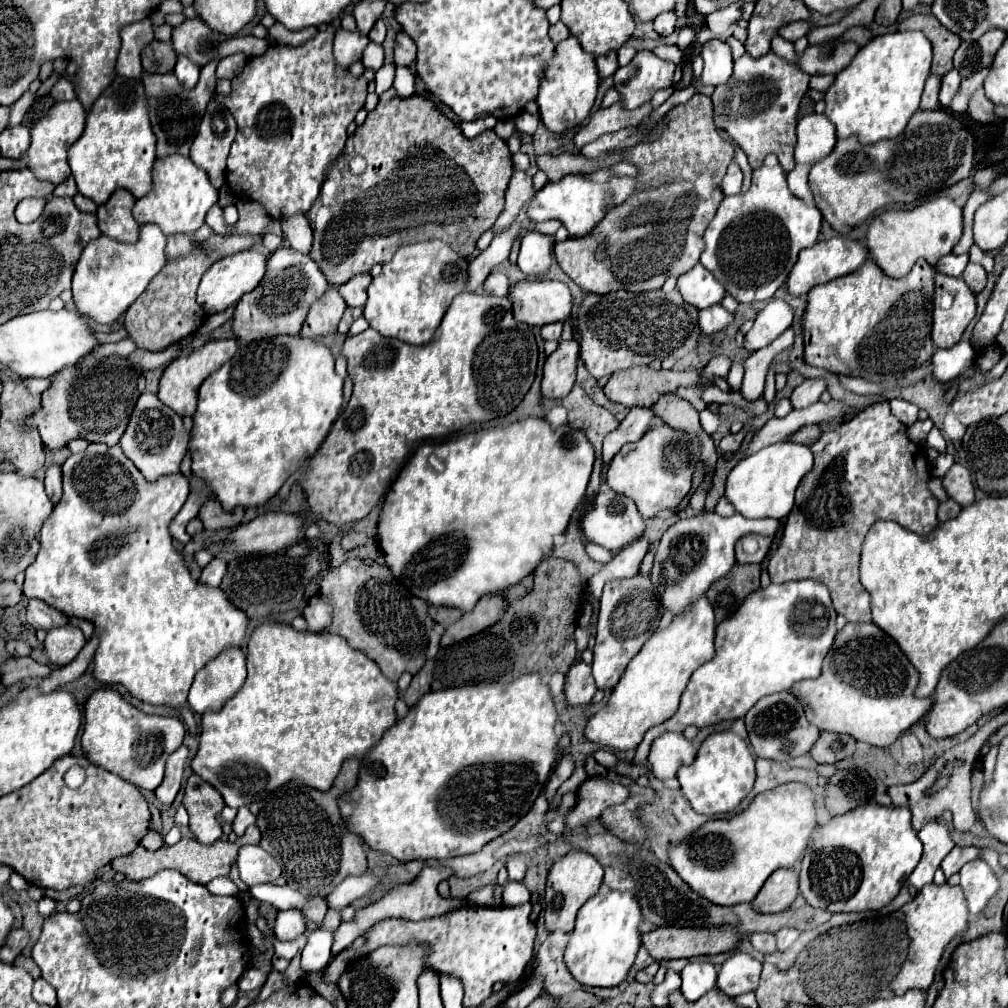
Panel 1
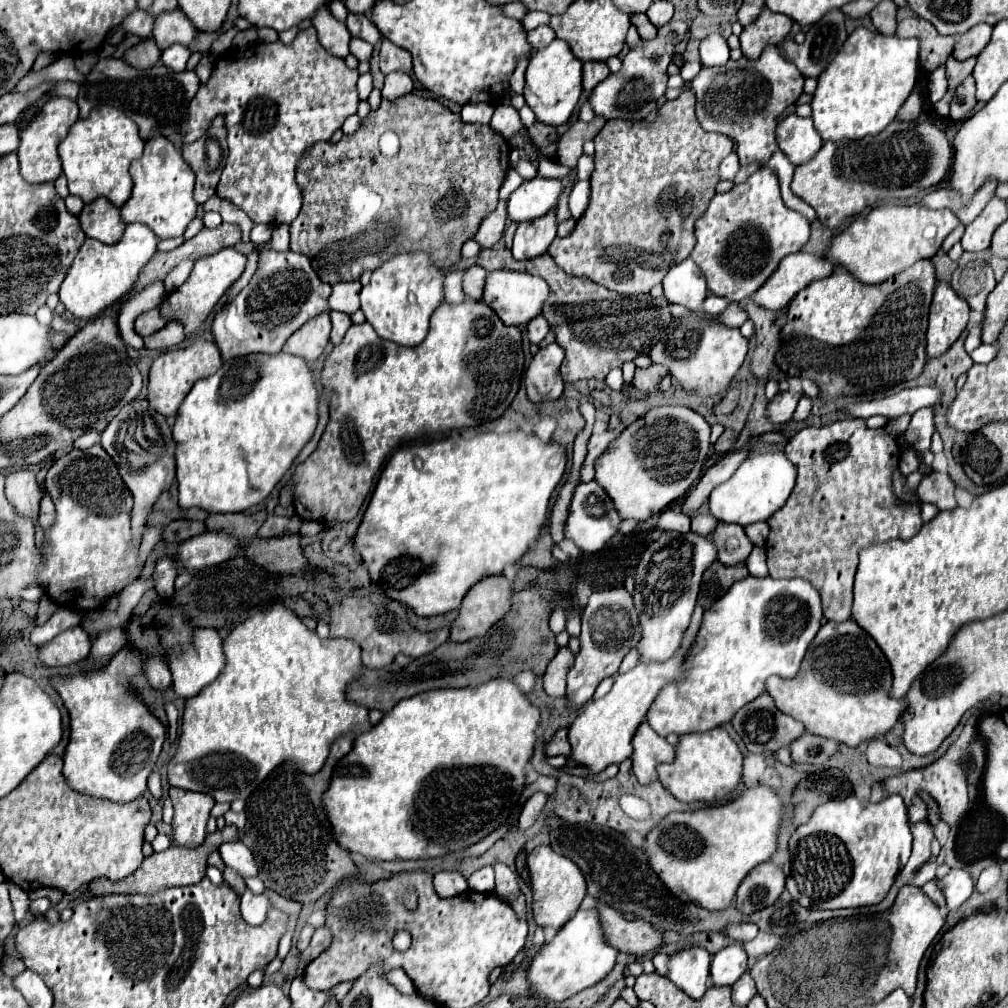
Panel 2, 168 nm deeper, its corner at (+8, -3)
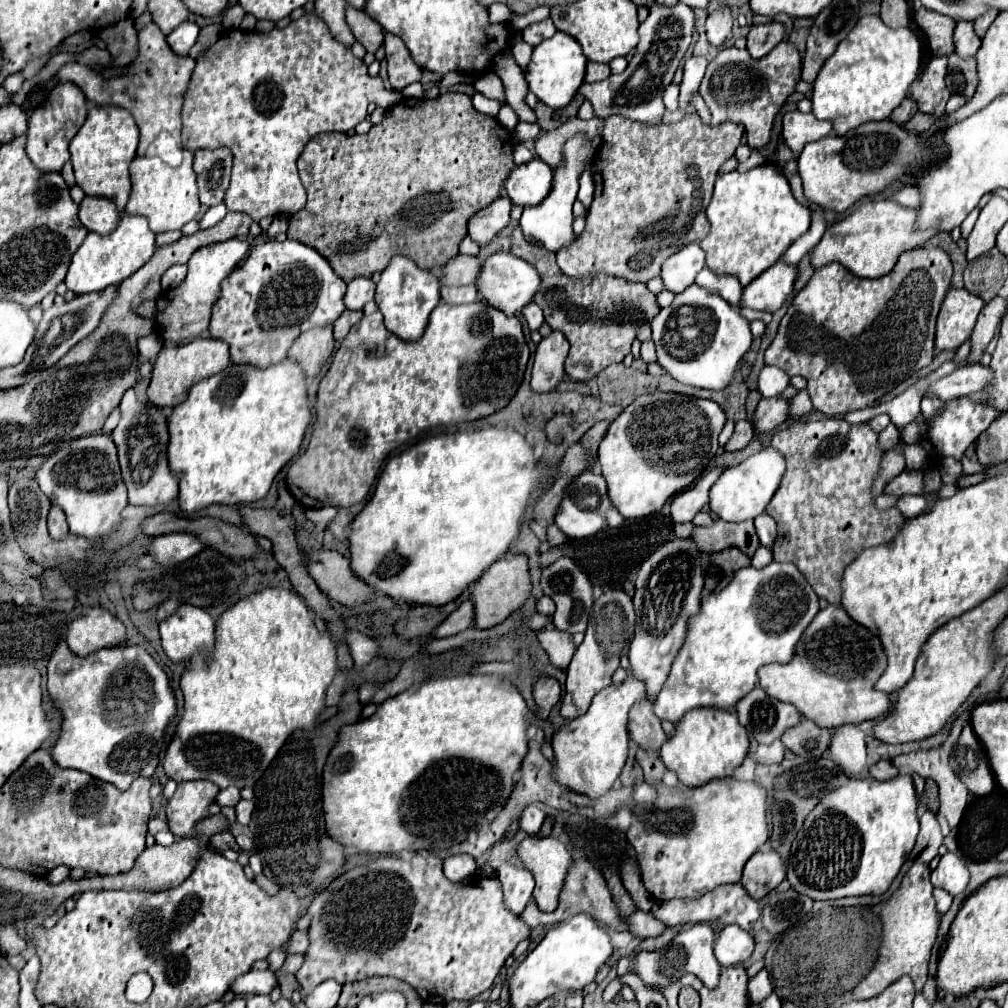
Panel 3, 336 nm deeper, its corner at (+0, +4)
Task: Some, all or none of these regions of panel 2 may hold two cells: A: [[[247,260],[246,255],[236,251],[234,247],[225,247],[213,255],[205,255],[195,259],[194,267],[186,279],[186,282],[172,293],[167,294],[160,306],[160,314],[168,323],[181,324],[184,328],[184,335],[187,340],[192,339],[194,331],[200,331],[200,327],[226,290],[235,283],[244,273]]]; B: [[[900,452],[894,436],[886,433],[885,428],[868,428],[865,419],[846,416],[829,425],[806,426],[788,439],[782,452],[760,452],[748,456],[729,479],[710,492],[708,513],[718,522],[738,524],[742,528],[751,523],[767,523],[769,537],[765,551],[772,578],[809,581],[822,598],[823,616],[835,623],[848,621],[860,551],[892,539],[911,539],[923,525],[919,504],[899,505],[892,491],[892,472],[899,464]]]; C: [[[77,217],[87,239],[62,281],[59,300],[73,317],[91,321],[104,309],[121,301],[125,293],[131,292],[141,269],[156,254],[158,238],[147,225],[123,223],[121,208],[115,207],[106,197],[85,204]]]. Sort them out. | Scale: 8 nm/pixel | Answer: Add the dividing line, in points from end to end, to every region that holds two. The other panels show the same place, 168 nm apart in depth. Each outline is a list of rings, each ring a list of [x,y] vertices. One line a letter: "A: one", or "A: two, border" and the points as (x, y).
A: one
B: two, border (780, 452), (795, 467), (795, 481), (787, 499), (765, 522)
C: two, border (126, 224), (121, 236), (113, 243), (102, 242), (90, 237), (87, 238)

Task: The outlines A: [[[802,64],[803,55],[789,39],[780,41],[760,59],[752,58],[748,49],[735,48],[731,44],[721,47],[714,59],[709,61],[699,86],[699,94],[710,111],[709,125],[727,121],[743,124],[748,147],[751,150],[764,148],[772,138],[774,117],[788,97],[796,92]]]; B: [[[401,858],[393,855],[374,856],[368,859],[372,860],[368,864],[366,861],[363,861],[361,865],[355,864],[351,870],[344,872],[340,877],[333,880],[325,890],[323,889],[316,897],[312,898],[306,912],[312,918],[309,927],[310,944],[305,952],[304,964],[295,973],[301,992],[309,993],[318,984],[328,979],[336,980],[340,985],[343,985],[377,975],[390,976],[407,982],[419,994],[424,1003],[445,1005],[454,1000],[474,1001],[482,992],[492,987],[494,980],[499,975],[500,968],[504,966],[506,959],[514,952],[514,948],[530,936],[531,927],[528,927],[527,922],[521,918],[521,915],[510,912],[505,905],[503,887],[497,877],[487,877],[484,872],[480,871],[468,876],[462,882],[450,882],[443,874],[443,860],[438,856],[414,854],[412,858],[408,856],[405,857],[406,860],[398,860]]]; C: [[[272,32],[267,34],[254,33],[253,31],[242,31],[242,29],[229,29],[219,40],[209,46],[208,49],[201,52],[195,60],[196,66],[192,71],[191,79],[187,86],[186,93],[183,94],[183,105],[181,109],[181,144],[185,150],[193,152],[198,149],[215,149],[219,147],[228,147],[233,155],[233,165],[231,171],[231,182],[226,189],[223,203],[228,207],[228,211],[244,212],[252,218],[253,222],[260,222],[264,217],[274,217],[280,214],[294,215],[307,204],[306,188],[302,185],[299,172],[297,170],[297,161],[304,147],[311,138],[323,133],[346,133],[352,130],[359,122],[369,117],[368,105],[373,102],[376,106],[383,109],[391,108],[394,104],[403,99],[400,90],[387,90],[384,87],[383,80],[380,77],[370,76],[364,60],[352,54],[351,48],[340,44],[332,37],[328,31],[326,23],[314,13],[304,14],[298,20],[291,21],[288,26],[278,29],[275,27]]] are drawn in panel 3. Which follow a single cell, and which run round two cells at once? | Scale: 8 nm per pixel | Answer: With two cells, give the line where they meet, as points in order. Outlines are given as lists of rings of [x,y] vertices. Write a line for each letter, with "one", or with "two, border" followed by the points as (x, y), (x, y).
A: one
B: one
C: one

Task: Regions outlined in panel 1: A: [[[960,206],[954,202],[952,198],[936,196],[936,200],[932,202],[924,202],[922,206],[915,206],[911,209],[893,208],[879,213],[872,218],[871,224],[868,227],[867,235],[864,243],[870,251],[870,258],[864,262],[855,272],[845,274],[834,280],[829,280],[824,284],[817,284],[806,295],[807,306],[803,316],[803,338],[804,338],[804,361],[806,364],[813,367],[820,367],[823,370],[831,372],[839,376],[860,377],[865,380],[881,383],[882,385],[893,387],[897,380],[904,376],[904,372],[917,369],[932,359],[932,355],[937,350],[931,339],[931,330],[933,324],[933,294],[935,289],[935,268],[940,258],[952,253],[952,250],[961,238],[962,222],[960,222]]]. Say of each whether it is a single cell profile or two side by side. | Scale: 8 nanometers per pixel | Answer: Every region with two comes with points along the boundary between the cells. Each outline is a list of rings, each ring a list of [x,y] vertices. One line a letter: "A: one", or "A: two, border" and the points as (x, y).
A: two, border (870, 258), (885, 273), (897, 278), (902, 277), (921, 257), (933, 267)

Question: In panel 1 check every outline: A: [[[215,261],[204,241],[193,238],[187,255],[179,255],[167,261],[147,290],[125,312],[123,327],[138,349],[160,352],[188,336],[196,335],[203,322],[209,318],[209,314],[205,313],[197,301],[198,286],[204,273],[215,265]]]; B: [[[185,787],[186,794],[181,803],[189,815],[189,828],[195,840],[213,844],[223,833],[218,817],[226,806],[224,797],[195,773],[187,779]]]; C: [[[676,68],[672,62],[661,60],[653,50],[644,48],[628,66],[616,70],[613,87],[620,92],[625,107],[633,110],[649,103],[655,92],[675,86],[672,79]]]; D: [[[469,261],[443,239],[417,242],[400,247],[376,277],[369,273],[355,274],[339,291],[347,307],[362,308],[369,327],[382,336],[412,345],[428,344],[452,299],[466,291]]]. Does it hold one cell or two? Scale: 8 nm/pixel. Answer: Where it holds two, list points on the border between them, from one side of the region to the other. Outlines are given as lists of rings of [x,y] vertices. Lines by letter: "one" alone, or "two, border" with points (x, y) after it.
A: one
B: one
C: one
D: two, border (373, 277), (366, 288), (366, 301), (363, 307)

